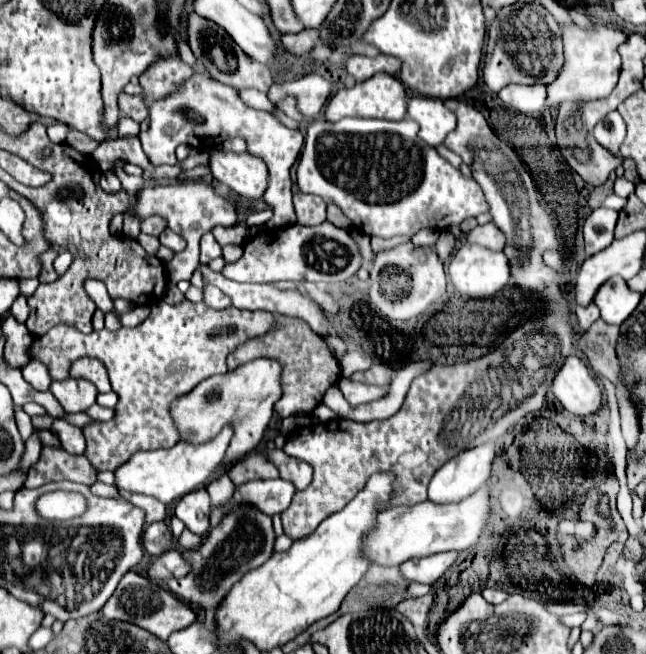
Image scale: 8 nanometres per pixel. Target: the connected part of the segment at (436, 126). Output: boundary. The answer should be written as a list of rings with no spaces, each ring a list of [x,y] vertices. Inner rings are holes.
[[[410,97],[408,115],[420,125],[420,139],[432,147],[438,147],[456,127],[456,115],[442,103],[442,99]]]

